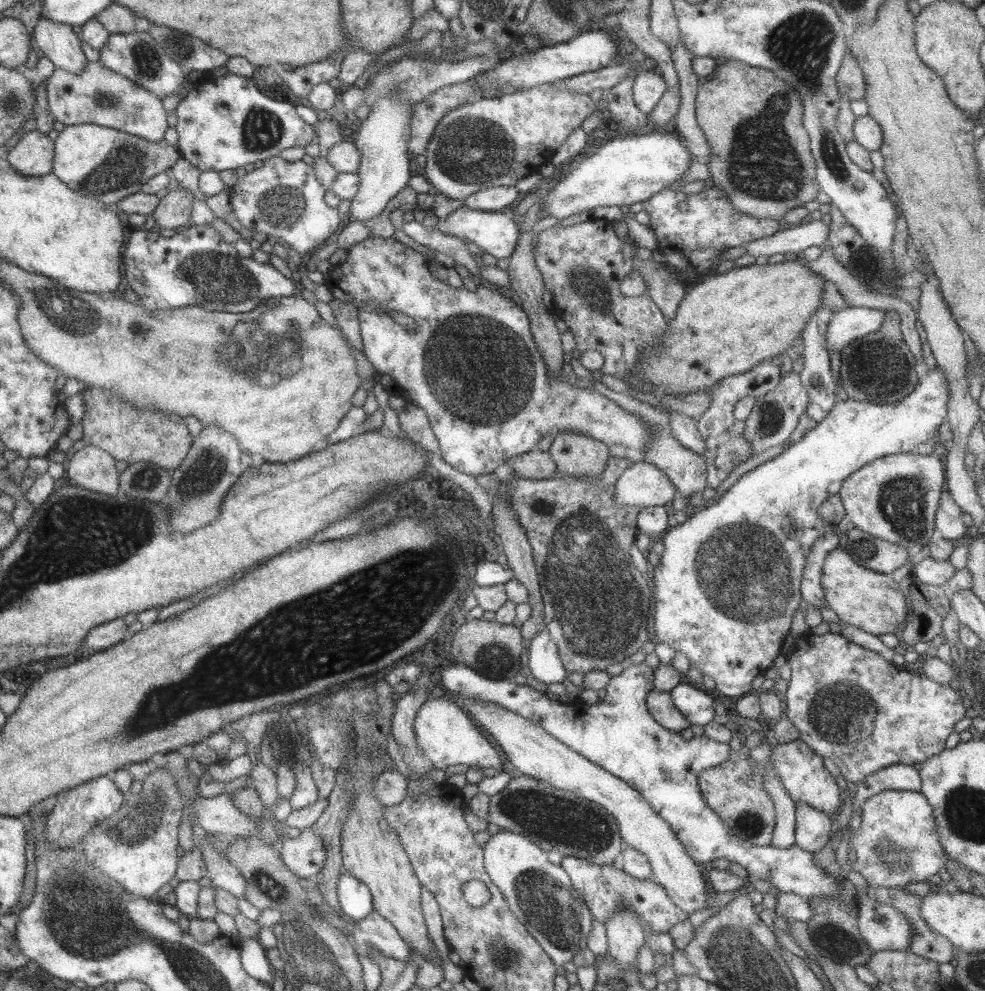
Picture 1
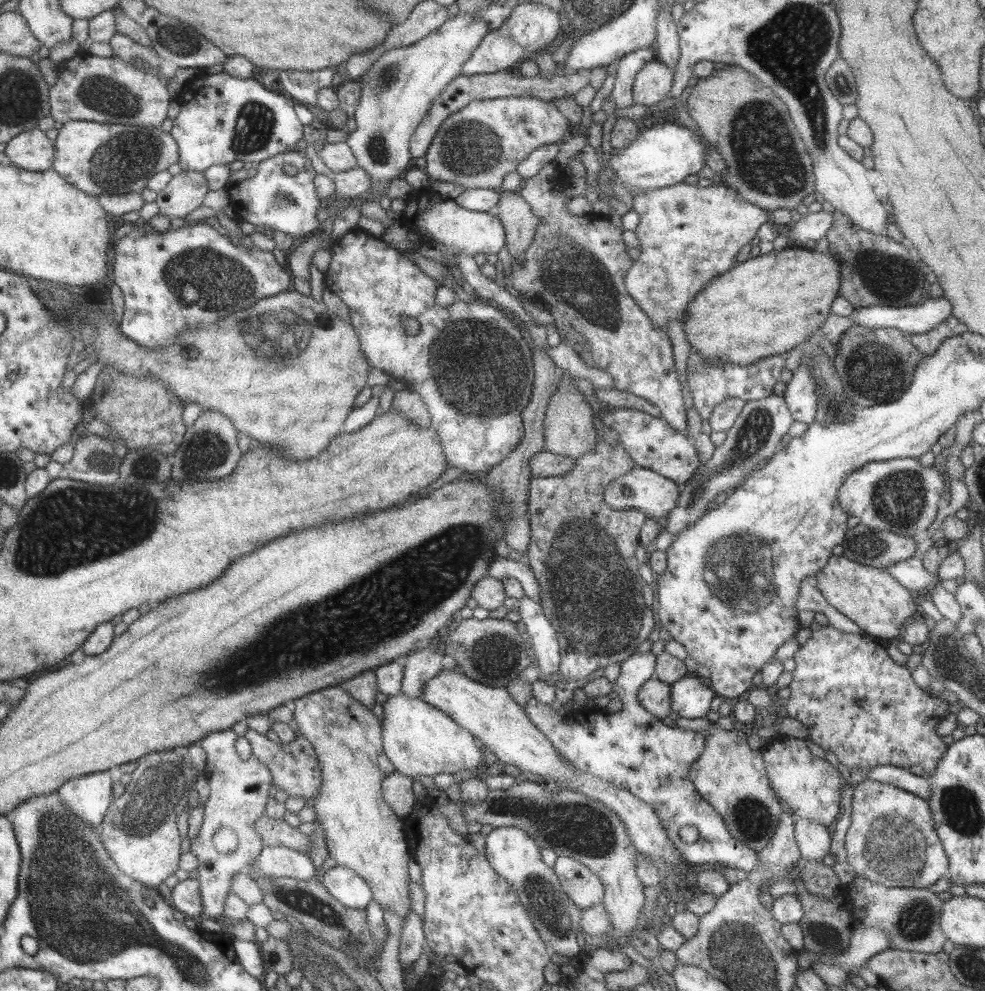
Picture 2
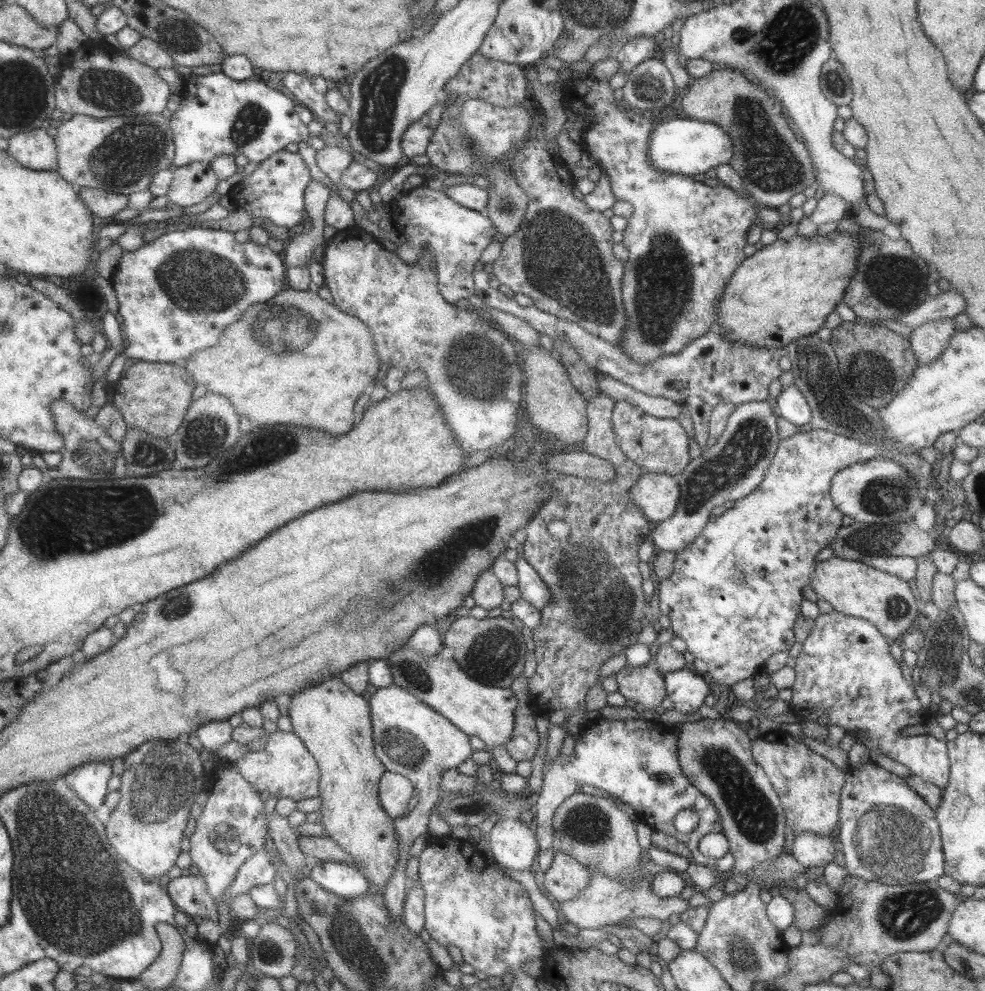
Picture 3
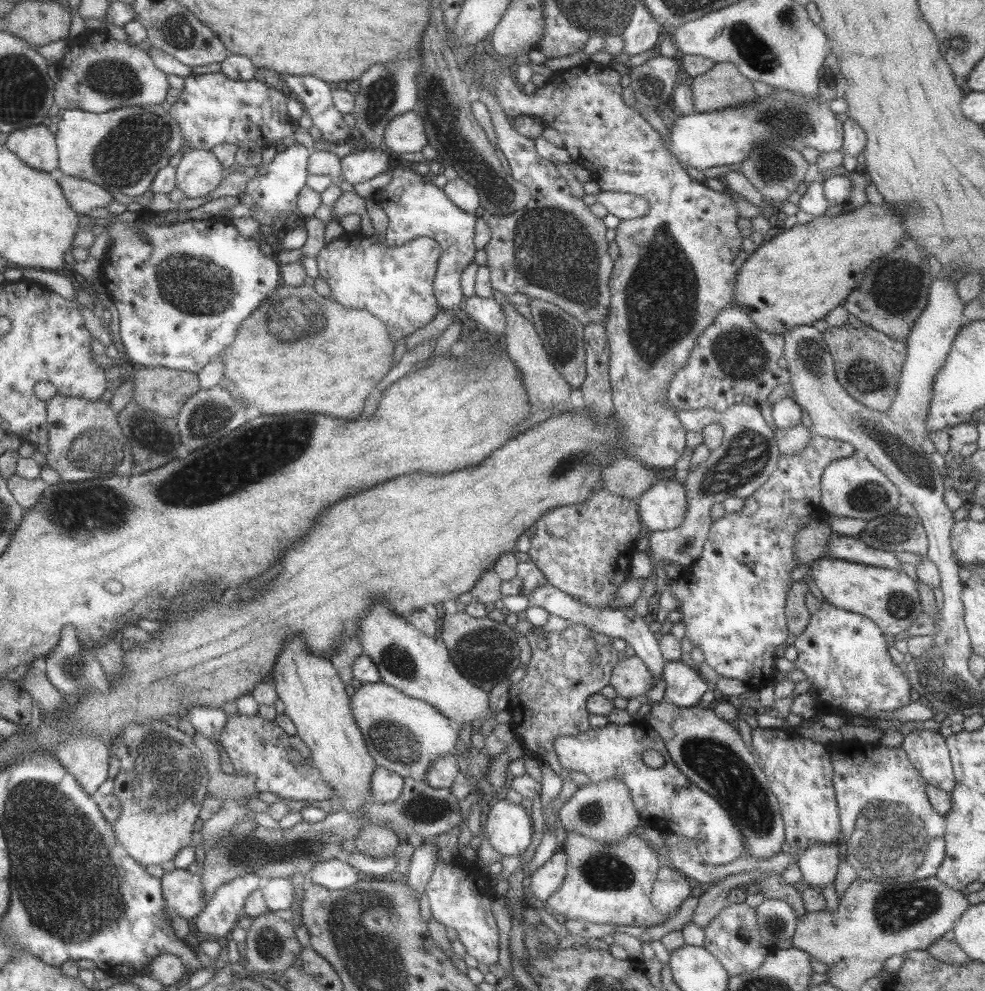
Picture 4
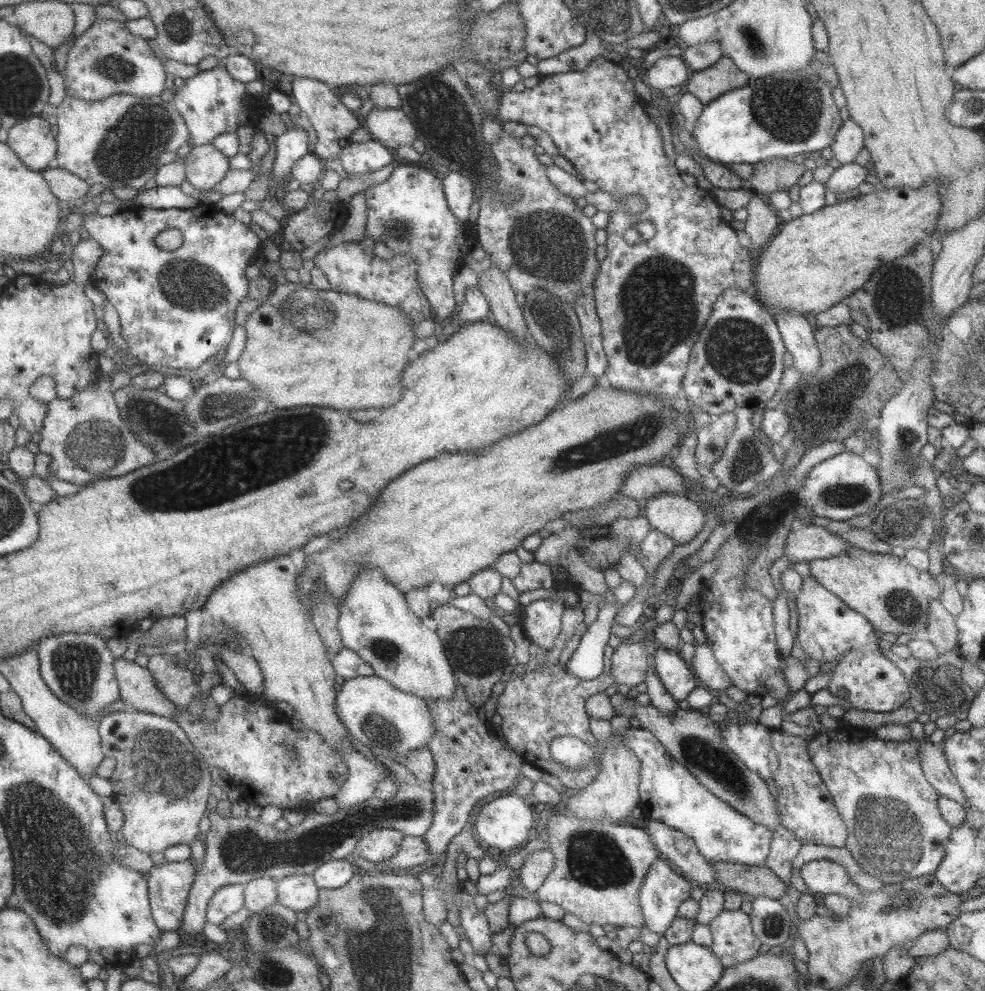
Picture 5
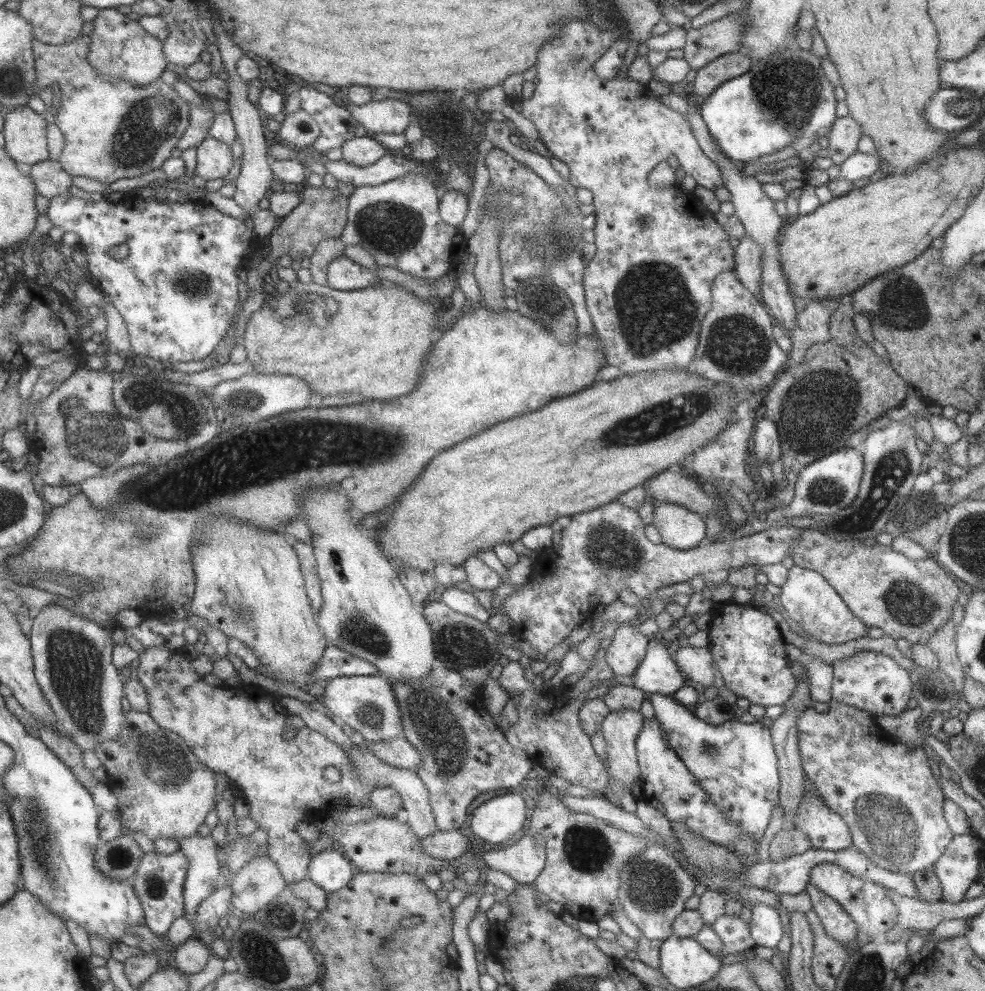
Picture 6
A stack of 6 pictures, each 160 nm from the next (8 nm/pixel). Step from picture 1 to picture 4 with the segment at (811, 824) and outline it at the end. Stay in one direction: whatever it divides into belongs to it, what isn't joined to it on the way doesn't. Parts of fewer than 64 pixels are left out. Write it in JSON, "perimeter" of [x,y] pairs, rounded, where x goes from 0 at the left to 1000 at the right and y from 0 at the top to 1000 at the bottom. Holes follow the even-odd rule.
{"perimeter":[[[850,850],[822,852],[809,865],[809,875],[814,888],[827,897],[844,892],[850,883],[854,860],[854,854]]]}

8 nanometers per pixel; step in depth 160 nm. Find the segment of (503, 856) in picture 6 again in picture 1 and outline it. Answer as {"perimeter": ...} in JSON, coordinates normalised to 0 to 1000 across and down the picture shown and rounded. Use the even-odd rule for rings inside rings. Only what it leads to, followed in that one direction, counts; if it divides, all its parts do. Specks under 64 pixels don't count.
{"perimeter":[[[572,864],[568,873],[577,883],[583,896],[596,913],[602,927],[613,932],[613,928],[624,918],[637,915],[652,930],[652,936],[658,932],[661,941],[677,941],[678,938],[699,922],[687,916],[663,886],[647,888],[637,883],[627,873],[606,874],[582,864]]]}

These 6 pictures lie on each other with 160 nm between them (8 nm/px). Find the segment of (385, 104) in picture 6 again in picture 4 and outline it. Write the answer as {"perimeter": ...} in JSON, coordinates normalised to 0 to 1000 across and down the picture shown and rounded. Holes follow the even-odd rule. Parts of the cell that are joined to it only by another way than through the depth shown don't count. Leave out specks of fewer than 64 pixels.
{"perimeter":[[[413,112],[394,121],[389,132],[393,152],[425,153],[432,145],[429,122],[421,113]]]}

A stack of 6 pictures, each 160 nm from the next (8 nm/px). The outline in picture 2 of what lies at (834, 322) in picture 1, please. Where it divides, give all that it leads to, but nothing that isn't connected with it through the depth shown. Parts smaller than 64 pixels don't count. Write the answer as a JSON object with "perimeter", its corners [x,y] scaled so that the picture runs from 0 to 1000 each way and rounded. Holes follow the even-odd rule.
{"perimeter":[[[938,300],[936,306],[912,311],[875,310],[866,313],[862,319],[866,330],[910,332],[922,338],[939,336],[962,320],[965,320],[965,307],[957,300]]]}

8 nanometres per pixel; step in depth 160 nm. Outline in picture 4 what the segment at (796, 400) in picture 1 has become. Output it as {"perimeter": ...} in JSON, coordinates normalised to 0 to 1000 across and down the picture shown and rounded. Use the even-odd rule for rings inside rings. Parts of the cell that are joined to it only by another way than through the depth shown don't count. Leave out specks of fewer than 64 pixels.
{"perimeter":[[[745,408],[734,416],[714,411],[691,414],[691,424],[726,424],[734,431],[733,445],[721,455],[718,463],[708,471],[701,471],[694,493],[697,499],[697,513],[693,528],[685,534],[661,536],[658,543],[658,566],[667,573],[669,567],[689,567],[693,573],[701,570],[713,556],[721,533],[720,513],[724,507],[732,507],[738,499],[758,503],[773,490],[788,473],[792,461],[788,440],[783,437],[771,417],[771,411],[759,408]]]}

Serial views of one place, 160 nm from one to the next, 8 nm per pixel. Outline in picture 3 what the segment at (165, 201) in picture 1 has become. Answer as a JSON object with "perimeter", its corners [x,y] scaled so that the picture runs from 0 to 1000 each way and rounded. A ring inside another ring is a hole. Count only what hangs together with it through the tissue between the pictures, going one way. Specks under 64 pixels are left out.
{"perimeter":[[[198,162],[186,168],[180,169],[175,174],[175,181],[170,191],[171,208],[180,206],[185,210],[204,204],[209,198],[212,198],[220,188],[221,180],[213,169],[213,164]]]}

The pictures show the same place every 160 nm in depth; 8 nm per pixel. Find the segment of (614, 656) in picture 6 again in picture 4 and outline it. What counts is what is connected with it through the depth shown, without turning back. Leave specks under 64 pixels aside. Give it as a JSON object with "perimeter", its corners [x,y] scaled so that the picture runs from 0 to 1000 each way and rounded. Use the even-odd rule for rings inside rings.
{"perimeter":[[[642,661],[629,663],[621,674],[618,692],[626,702],[640,705],[657,698],[664,689],[661,679],[653,670],[652,664]]]}

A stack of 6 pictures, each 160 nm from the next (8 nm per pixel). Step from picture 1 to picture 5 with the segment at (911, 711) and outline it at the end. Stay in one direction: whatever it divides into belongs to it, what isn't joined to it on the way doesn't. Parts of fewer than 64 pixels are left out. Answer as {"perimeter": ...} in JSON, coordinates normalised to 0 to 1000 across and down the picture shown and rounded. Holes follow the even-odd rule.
{"perimeter":[[[825,582],[814,583],[808,599],[803,599],[809,616],[809,638],[806,646],[819,663],[834,667],[844,673],[841,698],[852,702],[852,696],[858,696],[857,706],[863,714],[873,714],[884,718],[905,718],[913,714],[923,704],[923,694],[917,679],[911,672],[896,663],[890,652],[888,635],[882,627],[862,614],[845,597],[836,593]],[[850,660],[856,662],[852,669],[846,670]],[[936,745],[932,748],[931,756],[935,779],[951,802],[972,809],[976,814],[981,815],[976,793],[964,779],[961,767],[953,752],[945,751],[943,745]]]}

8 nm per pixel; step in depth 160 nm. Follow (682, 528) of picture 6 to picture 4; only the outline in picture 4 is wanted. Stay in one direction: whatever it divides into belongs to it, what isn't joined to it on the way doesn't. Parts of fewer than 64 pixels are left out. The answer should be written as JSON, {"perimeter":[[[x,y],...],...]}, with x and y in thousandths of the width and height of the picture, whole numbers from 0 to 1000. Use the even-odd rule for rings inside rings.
{"perimeter":[[[682,480],[674,481],[660,490],[649,501],[648,520],[655,537],[685,534],[693,528],[697,513],[697,499],[694,490]]]}

